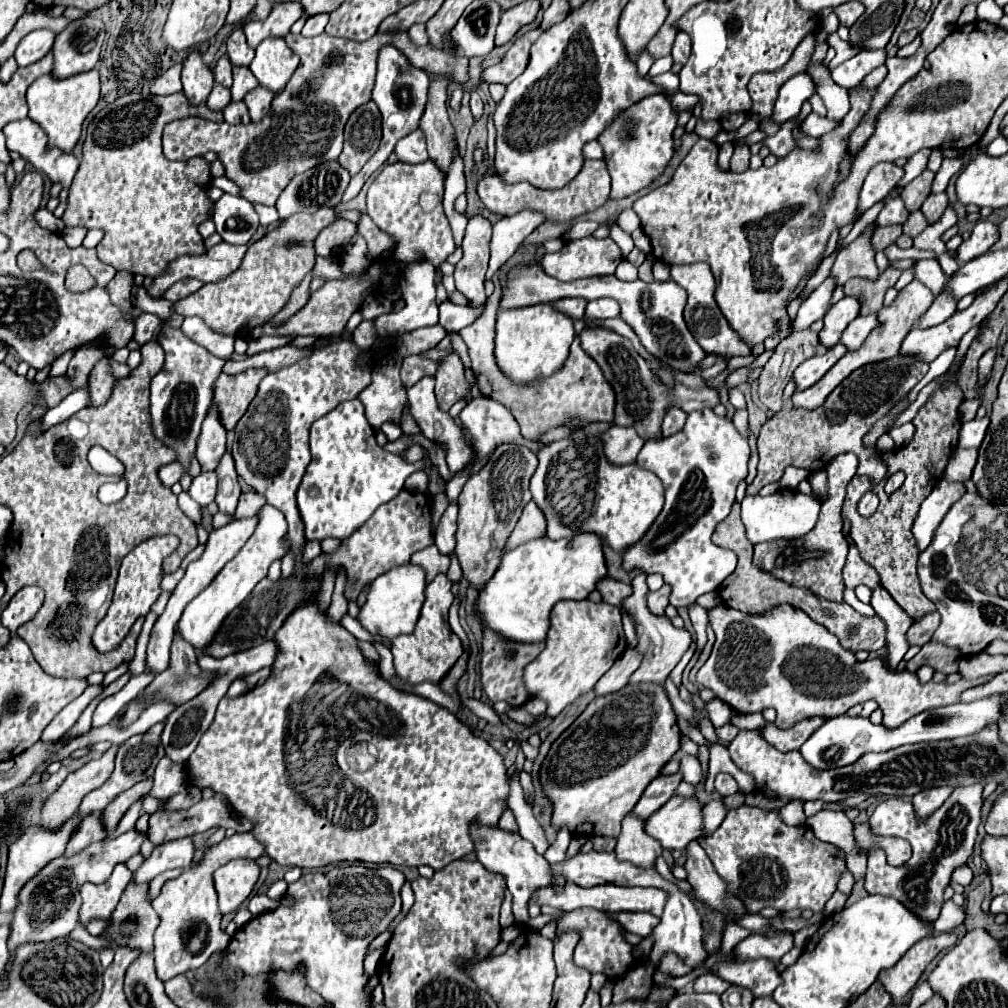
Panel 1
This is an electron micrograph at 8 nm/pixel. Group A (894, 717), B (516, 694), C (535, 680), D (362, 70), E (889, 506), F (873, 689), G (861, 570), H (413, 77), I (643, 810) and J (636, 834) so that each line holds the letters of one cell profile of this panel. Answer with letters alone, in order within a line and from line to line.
A F
B
C
D
E
G
H
I
J

